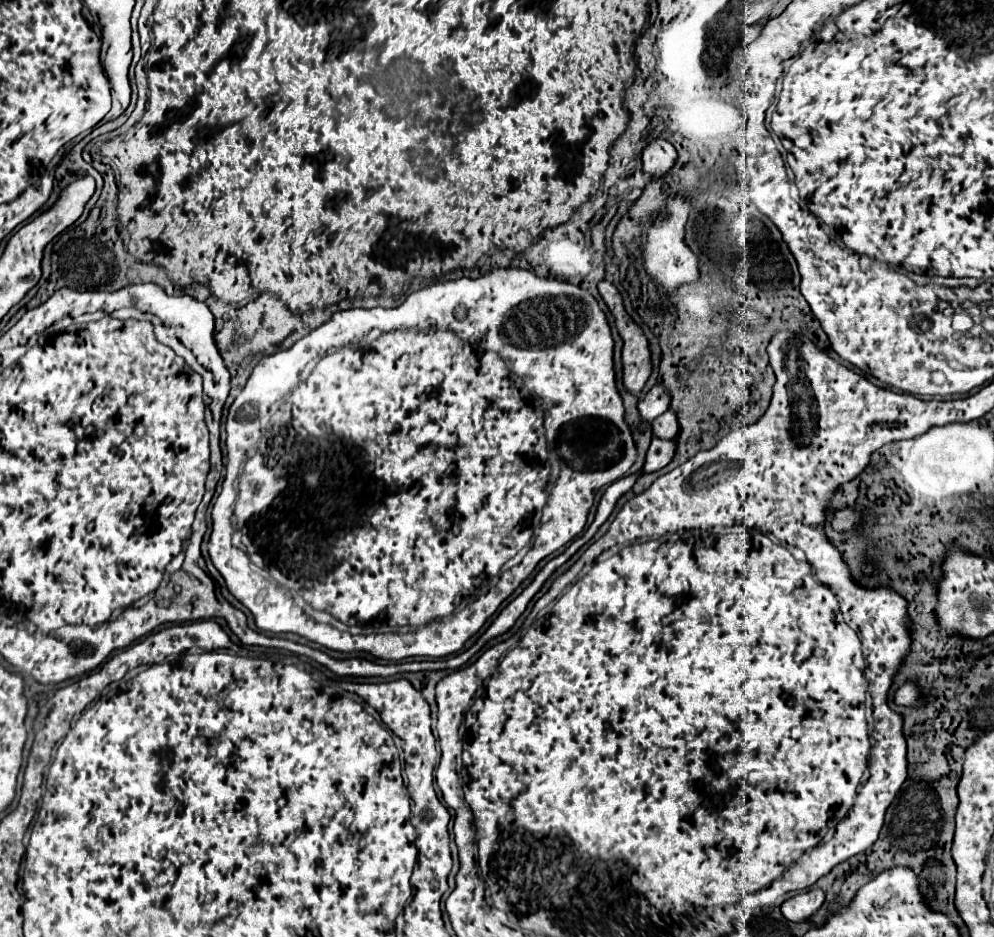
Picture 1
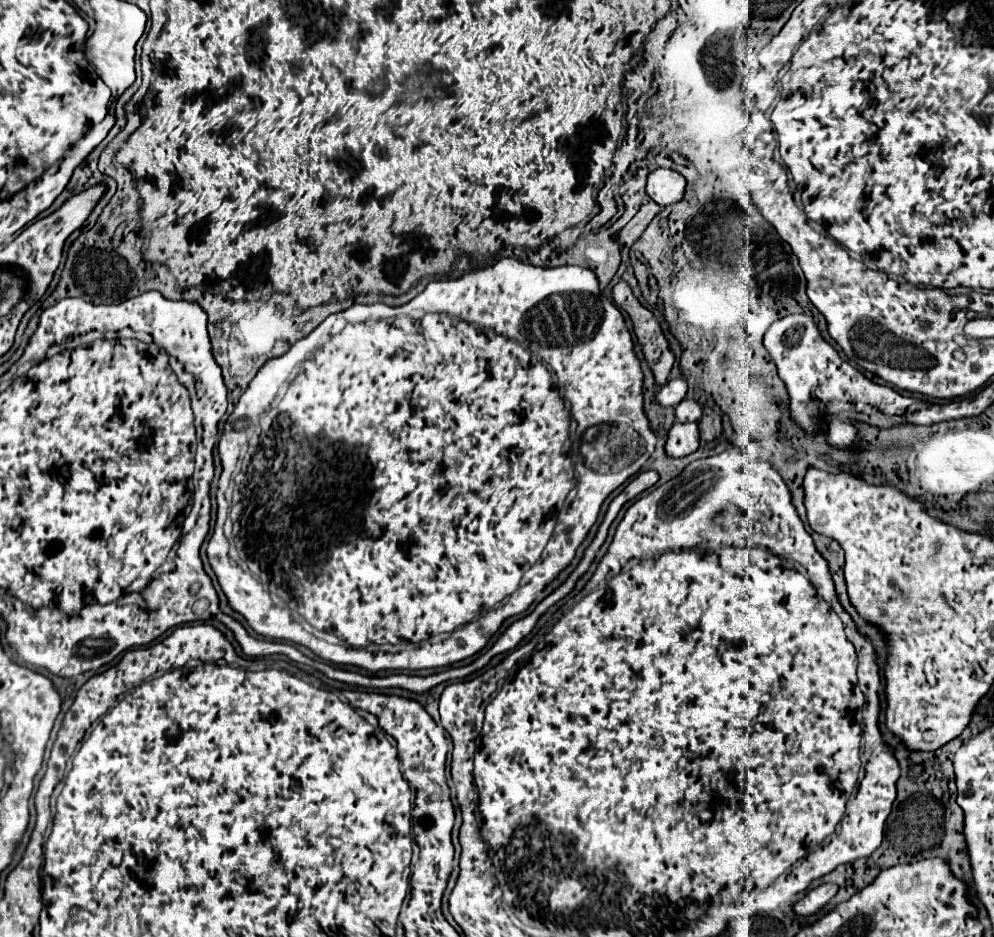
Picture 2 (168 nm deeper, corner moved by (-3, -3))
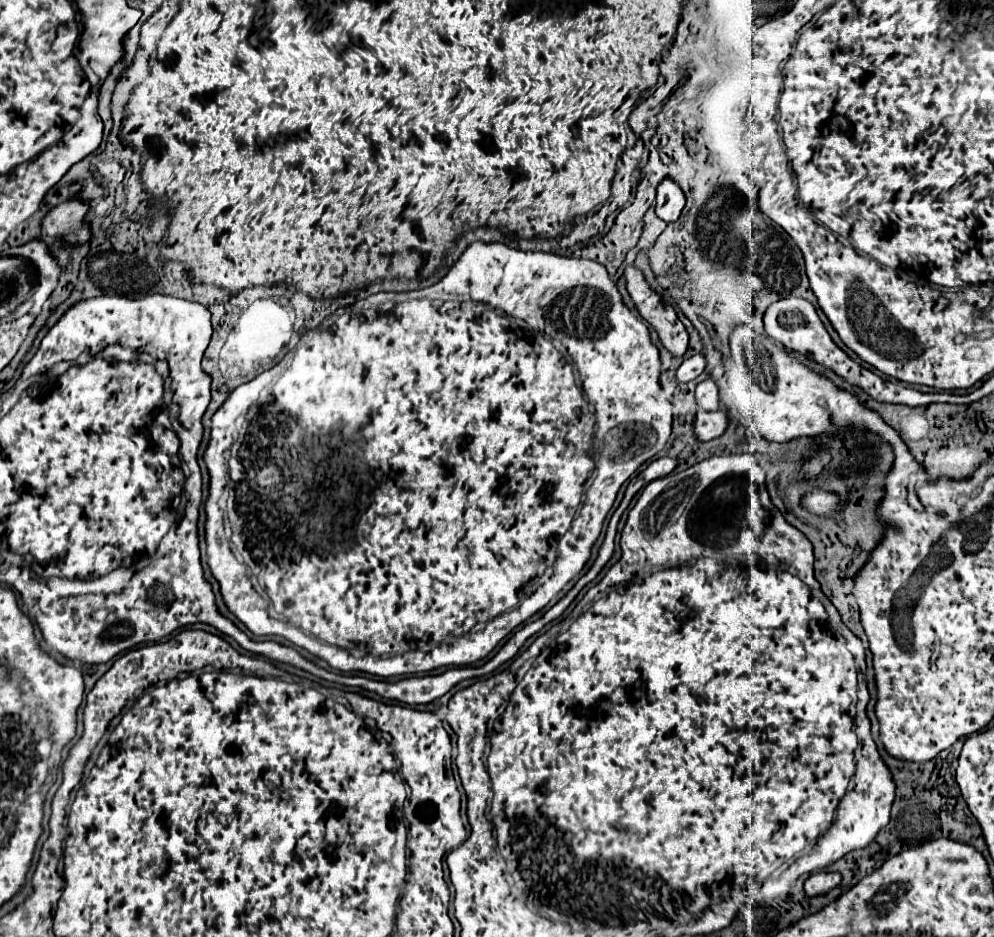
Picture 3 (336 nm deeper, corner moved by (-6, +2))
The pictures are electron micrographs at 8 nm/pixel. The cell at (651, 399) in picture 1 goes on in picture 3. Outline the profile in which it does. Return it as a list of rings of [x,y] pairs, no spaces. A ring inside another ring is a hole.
[[[695,354],[695,356],[691,356],[691,358],[685,358],[683,360],[683,364],[679,366],[679,370],[677,370],[677,382],[691,382],[691,380],[695,380],[701,372],[705,370],[705,358],[703,358],[703,354]]]

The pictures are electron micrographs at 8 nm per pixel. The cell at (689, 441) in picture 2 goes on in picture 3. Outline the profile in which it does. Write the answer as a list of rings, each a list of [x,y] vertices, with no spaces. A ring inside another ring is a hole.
[[[723,410],[715,412],[697,412],[693,420],[693,434],[697,440],[707,442],[721,436],[727,428],[727,414]]]

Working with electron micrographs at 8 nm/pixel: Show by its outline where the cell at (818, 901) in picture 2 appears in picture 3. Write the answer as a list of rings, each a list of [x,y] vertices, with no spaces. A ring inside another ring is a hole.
[[[817,872],[817,874],[811,874],[805,880],[805,894],[809,898],[819,896],[819,894],[827,894],[835,886],[839,886],[839,882],[841,882],[841,874],[837,874],[837,872]]]

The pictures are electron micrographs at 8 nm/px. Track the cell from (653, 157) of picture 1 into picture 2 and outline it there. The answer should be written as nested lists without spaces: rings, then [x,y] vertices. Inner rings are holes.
[[[656,169],[648,175],[646,193],[660,207],[668,207],[676,201],[682,201],[684,187],[686,187],[686,179],[680,173],[672,169]]]

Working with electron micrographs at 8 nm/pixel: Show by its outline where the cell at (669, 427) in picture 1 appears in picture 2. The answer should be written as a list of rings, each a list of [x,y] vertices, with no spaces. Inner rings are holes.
[[[684,399],[676,407],[676,421],[678,423],[688,423],[688,421],[698,421],[702,417],[702,405],[692,399]]]

